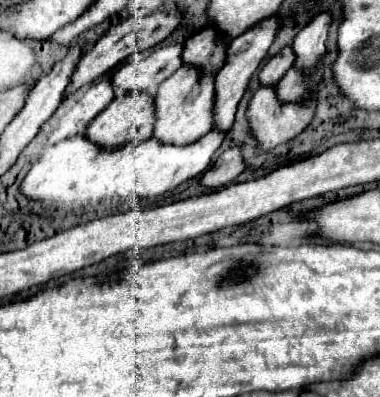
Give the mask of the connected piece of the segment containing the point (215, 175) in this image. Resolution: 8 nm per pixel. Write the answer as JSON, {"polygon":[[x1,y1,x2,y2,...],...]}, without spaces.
{"polygon":[[234,147,234,149,228,149,224,151,212,167,208,167,200,179,200,185,208,187,208,189,218,189,218,187,224,187,228,183,232,183,242,171,246,169,244,161,242,161,242,155,240,155,240,149]]}

